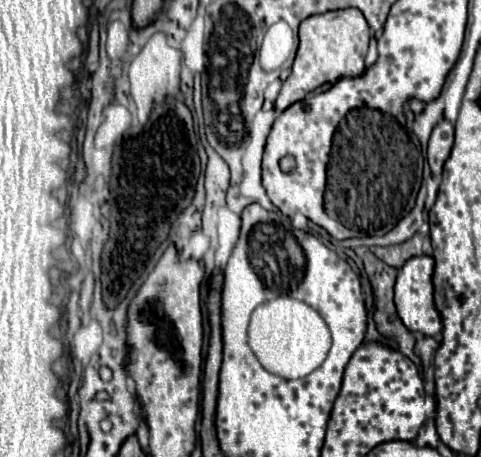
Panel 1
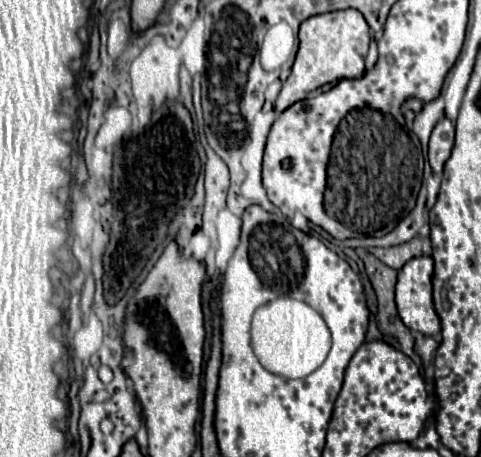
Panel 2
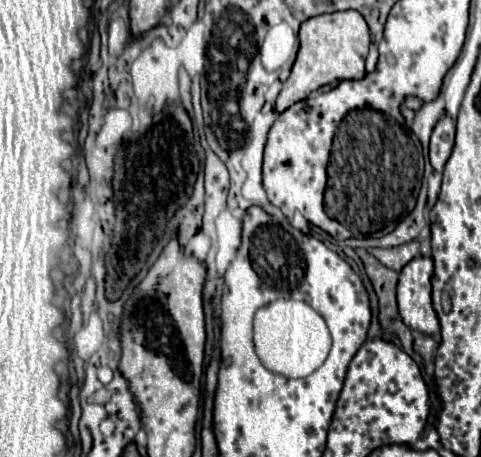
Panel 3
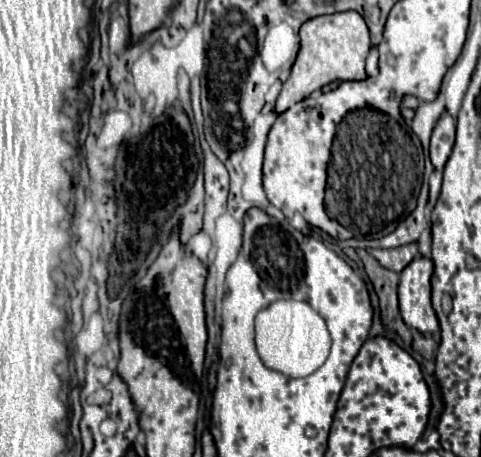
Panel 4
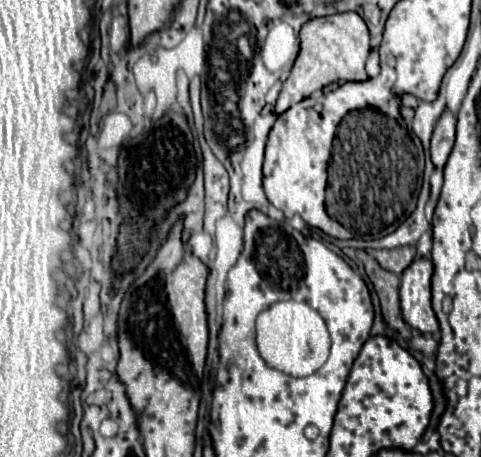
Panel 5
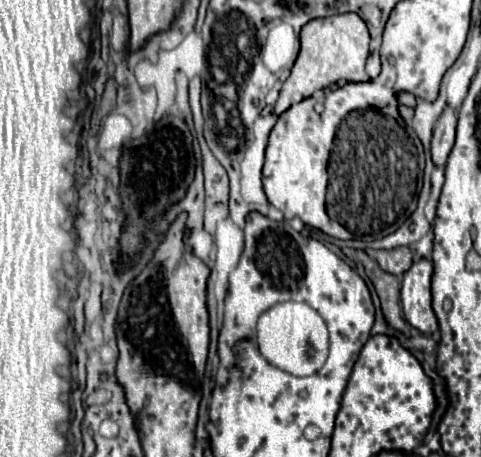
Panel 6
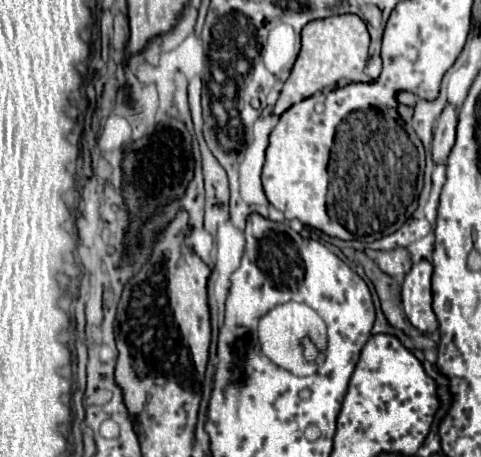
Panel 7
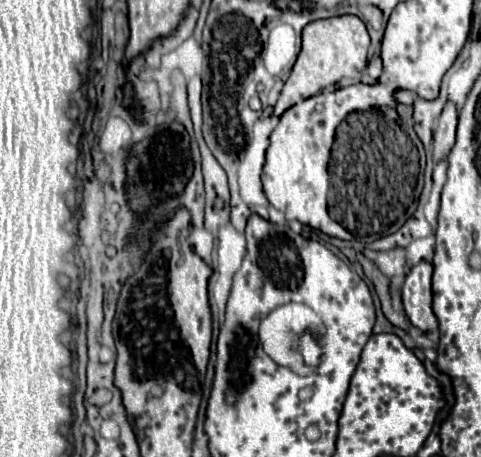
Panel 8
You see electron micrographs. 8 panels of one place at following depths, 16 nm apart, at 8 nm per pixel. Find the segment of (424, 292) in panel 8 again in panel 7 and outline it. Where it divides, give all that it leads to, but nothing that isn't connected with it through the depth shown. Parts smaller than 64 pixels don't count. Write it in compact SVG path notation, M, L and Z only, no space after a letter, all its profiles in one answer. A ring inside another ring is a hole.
M428 260L412 264L400 290L406 320L424 334L438 330L438 322L430 306L430 266L432 264Z

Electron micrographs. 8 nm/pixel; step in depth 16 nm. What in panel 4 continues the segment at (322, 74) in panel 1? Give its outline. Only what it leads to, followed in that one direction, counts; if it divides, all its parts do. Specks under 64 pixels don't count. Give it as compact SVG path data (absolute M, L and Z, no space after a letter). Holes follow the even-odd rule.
M336 12L332 16L316 16L306 20L300 28L300 52L292 66L292 74L282 86L282 92L276 100L276 112L288 110L292 104L308 98L314 90L320 90L332 82L344 80L364 80L366 70L364 62L370 50L370 32L364 18L354 12Z

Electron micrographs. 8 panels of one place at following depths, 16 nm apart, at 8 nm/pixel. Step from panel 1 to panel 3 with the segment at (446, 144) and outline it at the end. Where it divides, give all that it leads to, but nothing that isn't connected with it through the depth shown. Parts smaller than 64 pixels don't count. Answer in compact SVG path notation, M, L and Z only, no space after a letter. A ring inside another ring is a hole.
M442 116L440 124L436 124L436 128L432 130L432 138L430 138L430 150L428 150L428 158L430 158L430 164L434 168L434 172L442 172L450 152L452 152L452 146L454 146L454 120L450 116Z

